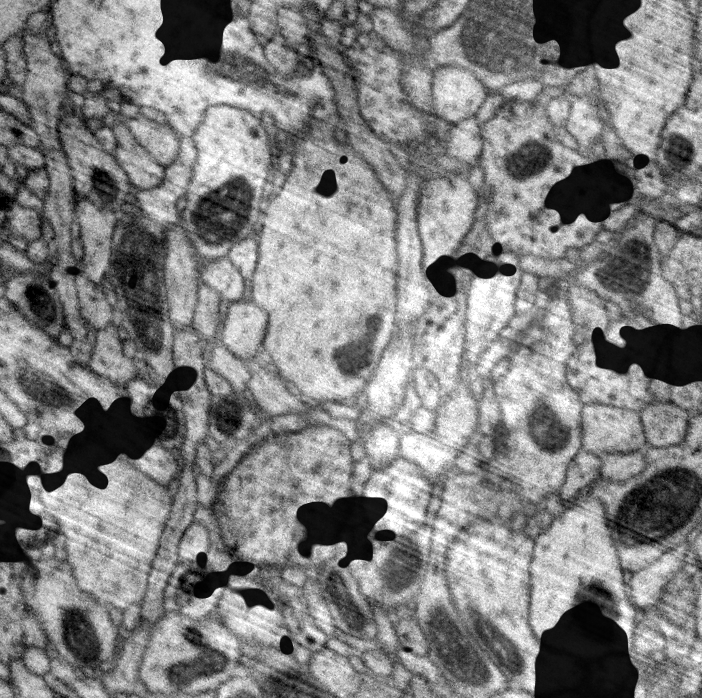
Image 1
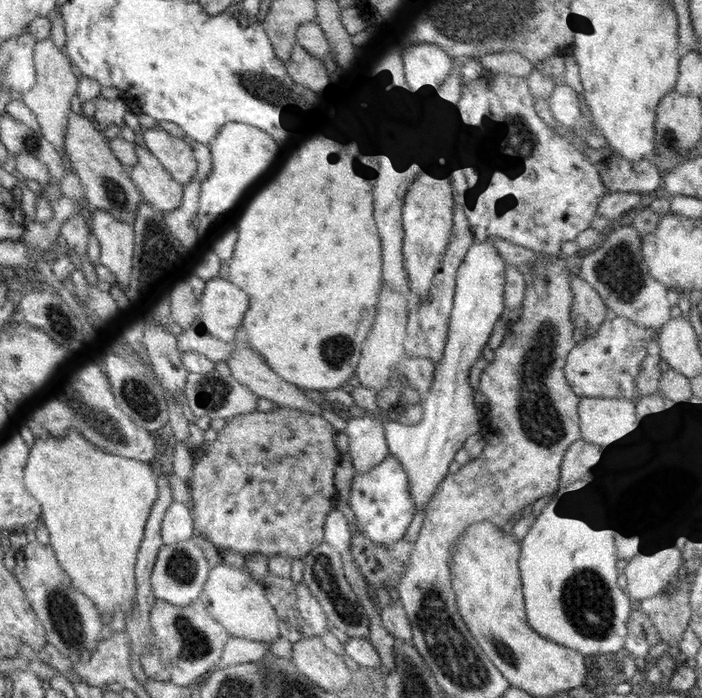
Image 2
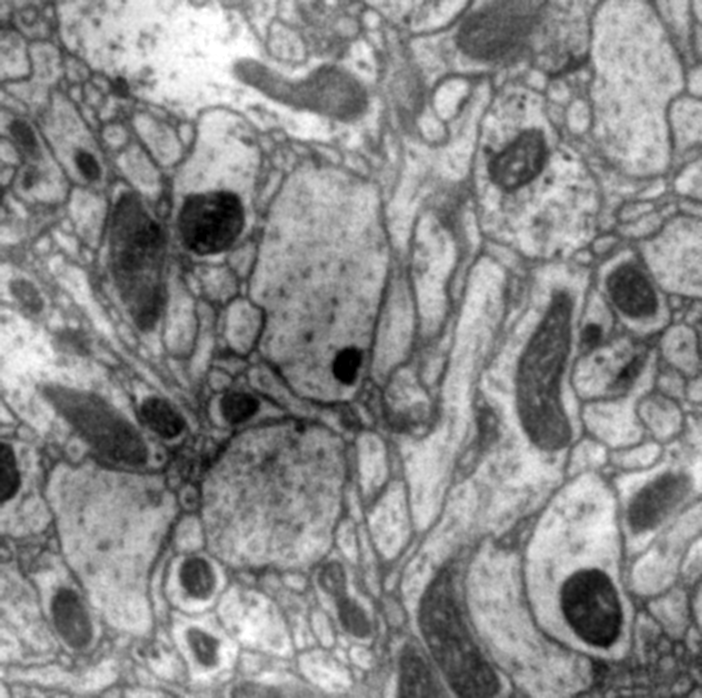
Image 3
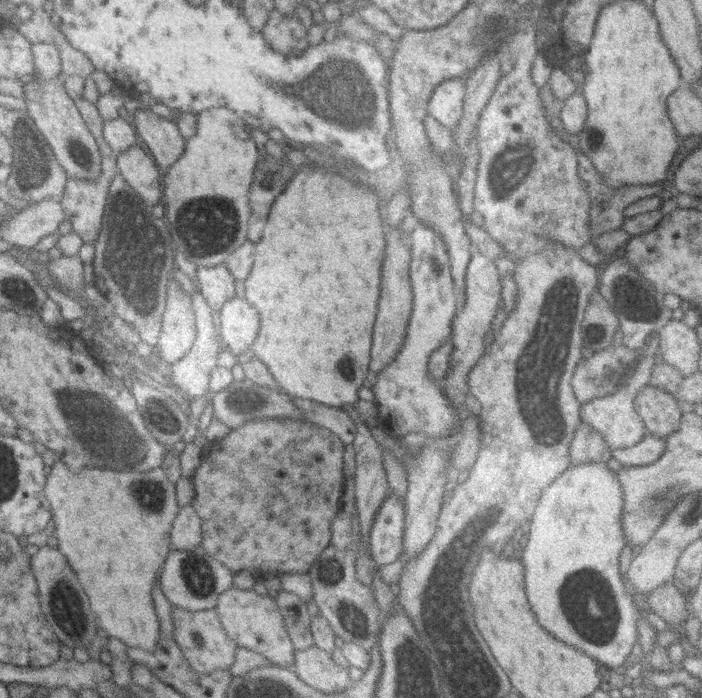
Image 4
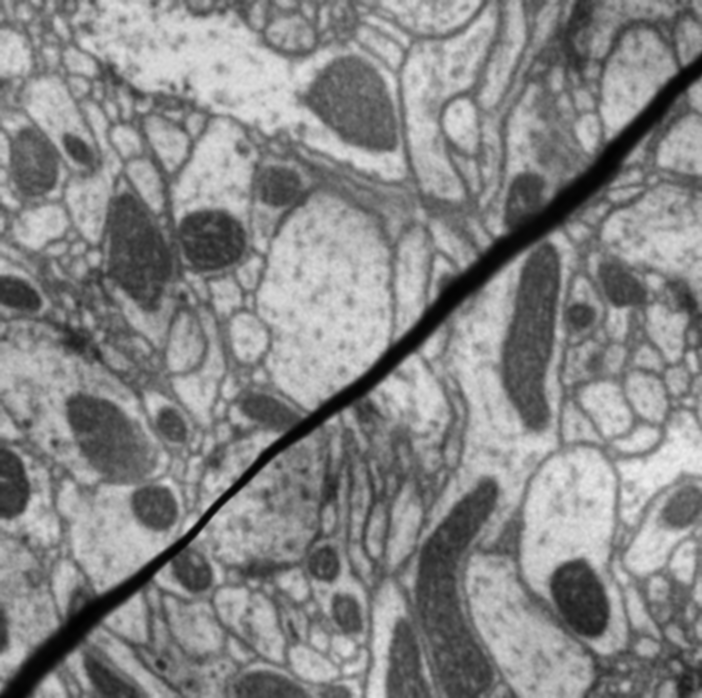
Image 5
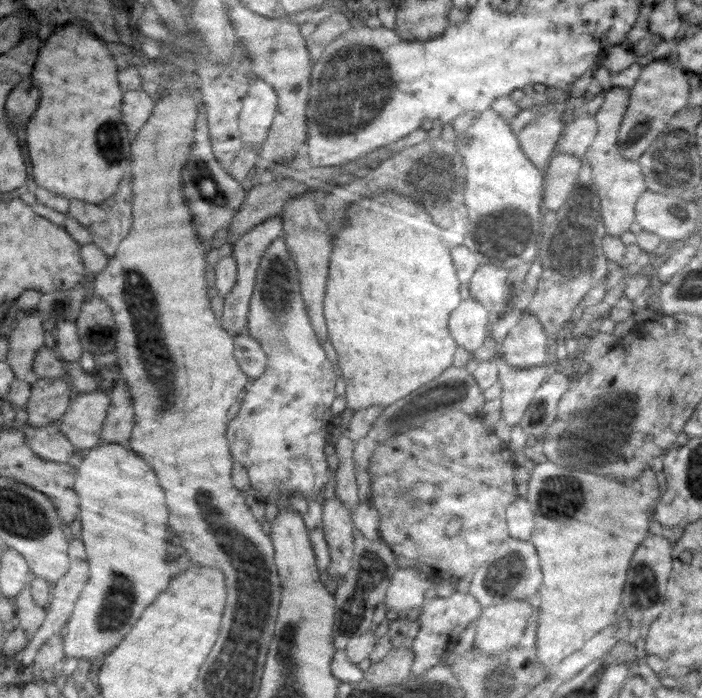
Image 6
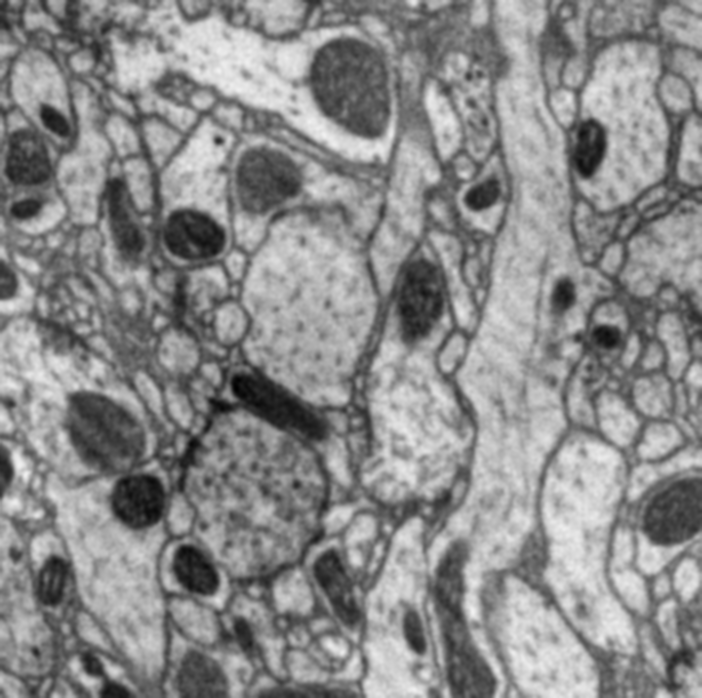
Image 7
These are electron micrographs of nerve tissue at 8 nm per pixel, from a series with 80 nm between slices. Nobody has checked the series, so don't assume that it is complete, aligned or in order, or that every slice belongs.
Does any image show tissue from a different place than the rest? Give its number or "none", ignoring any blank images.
none

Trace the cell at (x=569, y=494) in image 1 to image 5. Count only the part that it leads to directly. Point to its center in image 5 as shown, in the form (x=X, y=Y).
(x=578, y=427)

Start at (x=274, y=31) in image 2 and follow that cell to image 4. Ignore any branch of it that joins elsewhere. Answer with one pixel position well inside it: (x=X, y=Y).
(x=258, y=5)

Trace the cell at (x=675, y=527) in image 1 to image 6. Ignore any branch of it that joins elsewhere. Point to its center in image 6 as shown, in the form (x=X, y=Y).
(x=8, y=456)

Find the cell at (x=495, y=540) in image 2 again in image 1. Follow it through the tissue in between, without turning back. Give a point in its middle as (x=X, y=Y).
(x=488, y=568)

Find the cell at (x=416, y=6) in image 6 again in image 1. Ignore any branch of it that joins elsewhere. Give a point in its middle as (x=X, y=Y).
(x=283, y=58)

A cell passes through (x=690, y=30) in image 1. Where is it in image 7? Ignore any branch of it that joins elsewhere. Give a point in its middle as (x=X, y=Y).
(x=621, y=147)

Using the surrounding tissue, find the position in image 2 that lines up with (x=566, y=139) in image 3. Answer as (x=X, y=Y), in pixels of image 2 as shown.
(x=551, y=125)

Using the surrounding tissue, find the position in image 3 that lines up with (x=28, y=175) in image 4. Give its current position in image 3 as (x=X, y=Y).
(x=28, y=175)

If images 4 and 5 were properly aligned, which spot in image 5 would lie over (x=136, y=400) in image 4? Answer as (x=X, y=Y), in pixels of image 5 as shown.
(x=144, y=409)

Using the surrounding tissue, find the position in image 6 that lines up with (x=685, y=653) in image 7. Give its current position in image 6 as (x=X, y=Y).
(x=16, y=653)

